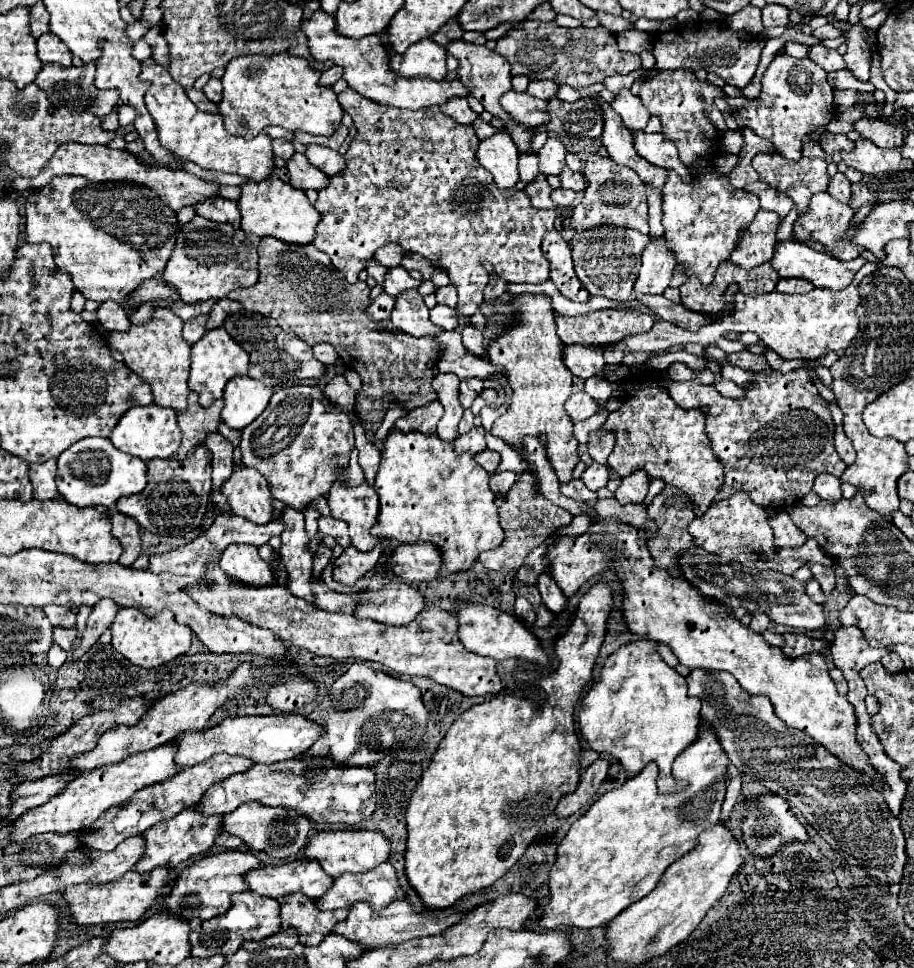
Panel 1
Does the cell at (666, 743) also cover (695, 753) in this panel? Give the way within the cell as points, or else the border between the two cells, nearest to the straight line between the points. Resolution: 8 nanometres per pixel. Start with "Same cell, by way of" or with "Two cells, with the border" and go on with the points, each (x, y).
Two cells, with the border (680, 790), (685, 789), (686, 783), (674, 778), (672, 772), (673, 763), (690, 744), (693, 744), (699, 738), (700, 728), (703, 725)

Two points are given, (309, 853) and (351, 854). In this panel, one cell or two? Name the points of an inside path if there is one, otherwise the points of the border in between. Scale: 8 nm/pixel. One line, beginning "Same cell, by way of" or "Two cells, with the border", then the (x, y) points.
Same cell, by way of (350, 853)

